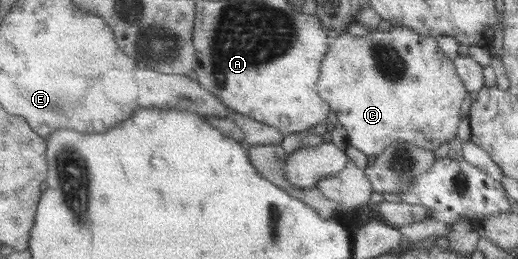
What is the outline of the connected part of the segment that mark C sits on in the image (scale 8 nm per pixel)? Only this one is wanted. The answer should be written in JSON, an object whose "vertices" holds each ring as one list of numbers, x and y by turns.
{"vertices":[[393,26,390,31,372,31,358,36,345,32,332,40,325,55,318,81,319,94,328,101,338,122,347,132,348,143,365,156,378,157,394,141,406,141,424,149,438,149,440,145,457,139,461,126,460,107,468,91,458,75,454,60,449,59,435,37,416,33,414,29]]}

